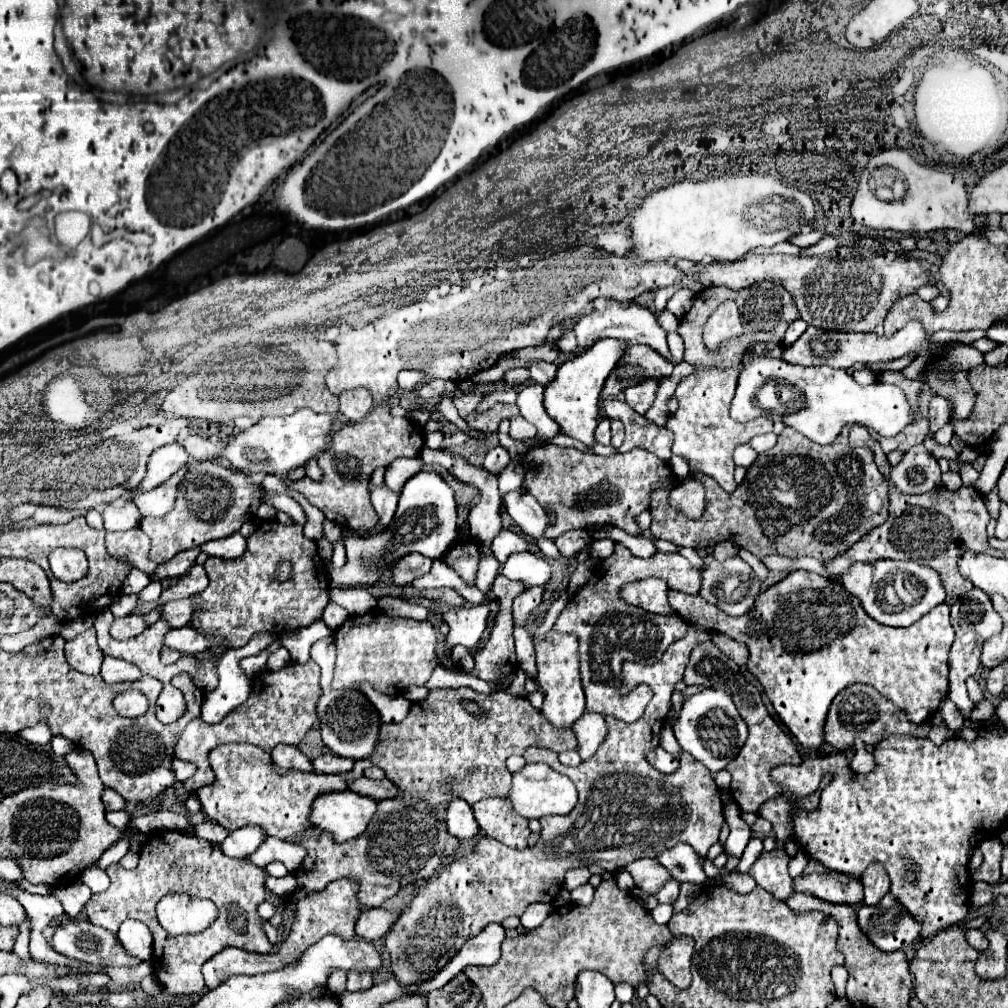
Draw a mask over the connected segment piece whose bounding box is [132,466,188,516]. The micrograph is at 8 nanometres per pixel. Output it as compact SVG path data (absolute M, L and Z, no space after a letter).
M182 466L166 484L160 484L158 488L150 492L138 492L132 502L138 506L142 516L164 516L174 508L174 498L178 484L182 482L182 476L188 472L188 466Z

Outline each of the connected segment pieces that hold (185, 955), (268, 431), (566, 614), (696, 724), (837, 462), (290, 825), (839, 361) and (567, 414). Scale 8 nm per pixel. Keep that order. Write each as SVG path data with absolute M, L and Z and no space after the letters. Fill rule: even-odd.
M152 832L148 834L146 846L140 852L140 862L134 870L124 870L120 864L112 864L106 868L106 872L112 880L110 888L102 894L92 894L86 902L90 922L114 934L118 932L118 926L124 922L124 918L136 918L144 922L152 932L155 974L170 994L202 992L202 964L228 946L258 954L270 954L274 950L262 932L262 920L256 914L256 906L266 898L264 870L244 860L224 856L218 844L190 836L188 832ZM212 880L220 880L220 884L212 884ZM168 892L210 898L216 902L220 918L200 934L170 936L156 920L156 902Z
M300 408L284 418L262 418L250 430L236 434L224 448L224 458L232 468L250 474L288 474L292 468L304 466L312 456L324 452L330 444L332 416L314 414L310 408Z
M616 544L616 550L610 558L602 560L592 578L578 590L568 602L568 606L558 616L554 628L560 632L574 632L580 640L580 672L582 672L582 686L586 692L586 710L596 714L610 714L624 722L636 722L644 708L648 706L653 692L646 684L640 684L628 694L620 694L622 686L622 664L624 662L642 662L642 664L656 664L666 648L676 640L684 638L688 632L686 622L676 624L658 624L660 616L650 614L642 608L624 604L618 600L618 590L622 584L630 580L642 578L660 578L668 582L670 588L682 590L688 594L696 594L700 590L700 572L678 552L654 554L648 560L636 558L626 546Z
M708 688L688 698L682 704L682 710L678 712L678 718L672 724L672 728L674 728L674 736L680 742L682 750L692 754L710 772L724 770L728 762L732 762L738 756L748 736L746 722L738 714L732 702L732 696L724 688Z
M784 428L784 432L778 436L776 446L764 454L758 454L734 494L722 492L718 482L710 476L702 476L702 472L690 472L686 480L702 482L706 490L704 514L698 520L690 520L688 516L676 516L670 512L670 492L674 490L674 486L682 484L682 480L670 478L666 486L658 488L652 494L650 532L654 538L692 548L714 548L718 542L732 540L760 560L776 554L790 560L812 556L820 562L830 562L836 556L844 554L872 528L882 524L888 516L888 480L878 472L872 458L852 458L852 448L848 446L848 428L844 428L842 434L830 446L818 446L794 428Z
M222 744L210 752L210 766L216 774L216 780L196 790L196 798L202 804L206 816L226 830L234 832L248 824L262 826L268 836L280 840L292 840L294 836L306 832L312 824L308 820L310 806L316 796L326 792L346 790L346 780L360 778L364 768L372 766L370 758L356 760L354 768L346 774L308 774L308 772L288 772L286 776L276 776L272 772L272 758L258 746L252 744Z
M910 322L906 324L902 330L898 330L894 336L876 336L874 332L868 334L850 334L850 332L826 332L820 330L816 326L808 326L806 332L790 346L786 346L782 350L782 360L790 362L790 364L800 364L800 366L832 366L832 368L850 368L854 364L872 364L872 362L892 362L904 354L908 354L910 350L922 352L928 348L936 348L930 346L926 342L928 334L924 332L924 328L918 322ZM812 338L814 338L814 348L812 348Z
M598 340L592 348L588 348L584 354L564 362L554 380L546 386L544 390L544 410L548 412L548 416L558 422L560 432L576 438L588 446L594 444L594 430L600 422L600 390L604 386L604 380L608 378L608 374L614 370L618 358L624 354L624 348L628 344L620 342L620 340Z

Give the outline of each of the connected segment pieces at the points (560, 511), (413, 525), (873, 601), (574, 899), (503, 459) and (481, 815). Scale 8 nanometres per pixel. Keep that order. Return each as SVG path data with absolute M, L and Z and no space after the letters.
M540 444L532 448L528 454L524 454L524 468L526 468L526 478L524 478L524 490L530 492L546 510L556 512L556 522L546 528L548 538L558 538L564 532L570 530L584 530L588 526L604 526L612 524L628 534L638 536L640 528L634 522L634 516L650 508L650 492L654 486L666 476L670 476L670 464L658 460L652 452L646 452L644 448L634 448L626 454L614 454L614 456L594 456L594 454L584 454L576 448L558 448L552 444Z
M418 472L412 476L400 494L398 510L392 524L384 532L374 536L352 536L346 540L346 564L342 568L330 570L330 586L344 588L366 588L380 580L378 564L392 566L402 556L418 552L422 556L440 560L450 550L450 544L456 544L456 502L452 488L434 472Z
M888 558L876 562L856 562L836 580L860 600L870 618L884 626L912 626L946 598L938 574L916 562L900 562Z
M589 884L579 886L571 891L571 902L582 906L590 904L594 898L595 889Z
M496 446L492 448L488 454L486 454L486 460L484 460L484 468L492 474L498 474L502 472L502 468L506 468L506 464L510 462L510 456L508 452L502 448L502 446Z
M484 798L474 804L472 810L486 836L518 850L528 846L528 820L510 808L508 798Z

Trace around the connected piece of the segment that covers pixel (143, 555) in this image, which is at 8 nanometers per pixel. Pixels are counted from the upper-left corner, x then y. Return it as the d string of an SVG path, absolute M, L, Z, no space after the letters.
M132 528L126 532L108 532L105 544L113 557L129 558L134 564L134 568L138 568L142 572L146 572L146 568L150 568L148 574L152 574L158 566L148 558L146 550L150 550L150 538L140 528Z

